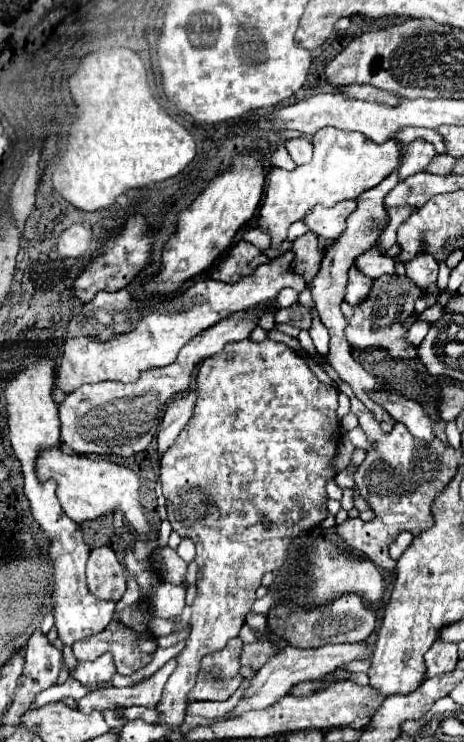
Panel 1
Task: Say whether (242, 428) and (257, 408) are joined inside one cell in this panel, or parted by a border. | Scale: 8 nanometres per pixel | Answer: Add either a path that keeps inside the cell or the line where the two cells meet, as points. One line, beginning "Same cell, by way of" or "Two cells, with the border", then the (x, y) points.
Same cell, by way of (248, 419)

